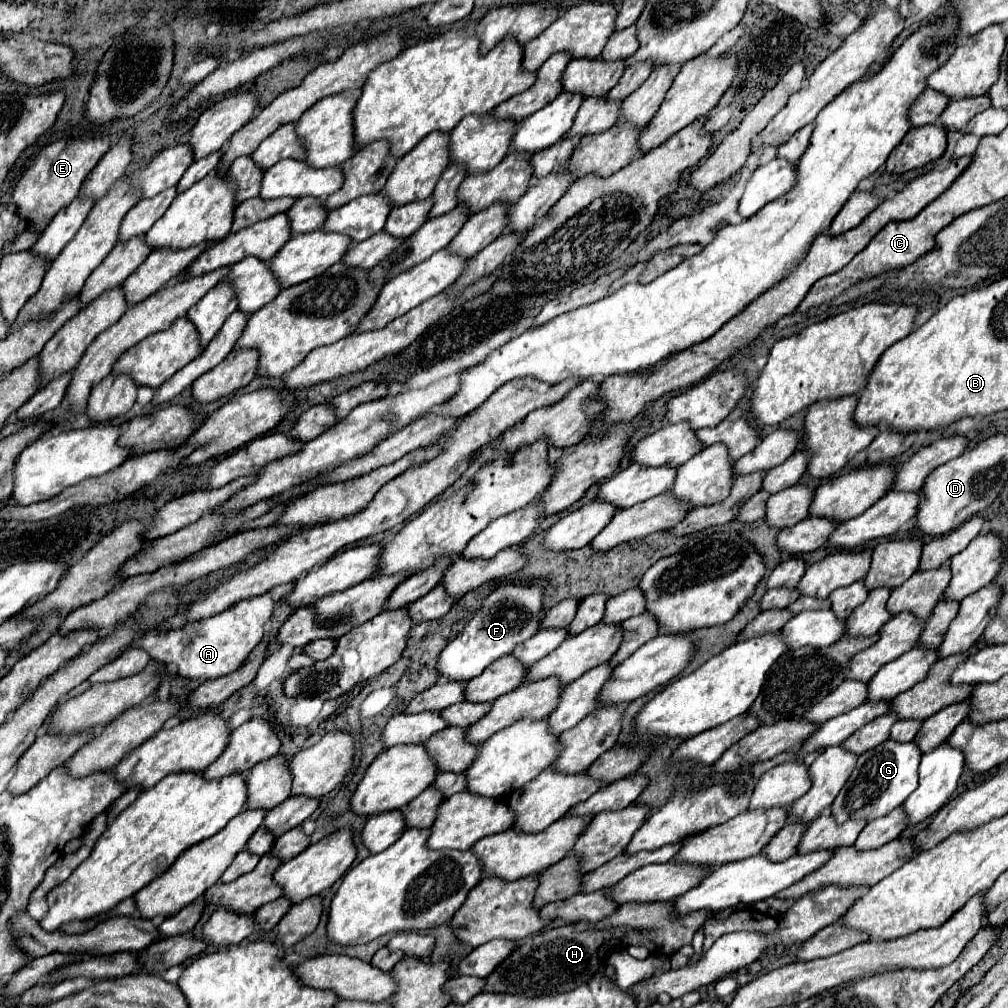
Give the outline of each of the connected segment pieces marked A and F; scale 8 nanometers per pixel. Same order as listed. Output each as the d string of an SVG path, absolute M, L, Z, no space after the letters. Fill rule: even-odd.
M268 593L262 597L252 597L246 599L228 611L222 611L214 615L212 619L204 621L193 621L176 631L168 631L168 635L148 635L144 643L136 643L136 647L142 647L148 651L150 656L160 662L174 663L180 669L180 675L186 679L202 679L202 681L212 681L218 679L220 675L228 675L236 671L248 657L248 653L262 641L264 635L264 623L272 615L274 601L270 599ZM188 629L187 633L183 630Z
M500 585L482 603L482 609L472 617L464 631L446 645L436 659L436 673L440 679L466 683L480 675L492 661L508 655L516 643L522 643L538 633L542 611L544 589L538 585Z

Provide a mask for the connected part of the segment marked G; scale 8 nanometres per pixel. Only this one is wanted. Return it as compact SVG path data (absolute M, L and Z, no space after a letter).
M890 739L880 743L876 749L862 753L844 789L832 803L832 817L836 823L844 823L848 819L874 821L900 807L904 799L918 787L920 757L922 753L916 743L896 743Z

